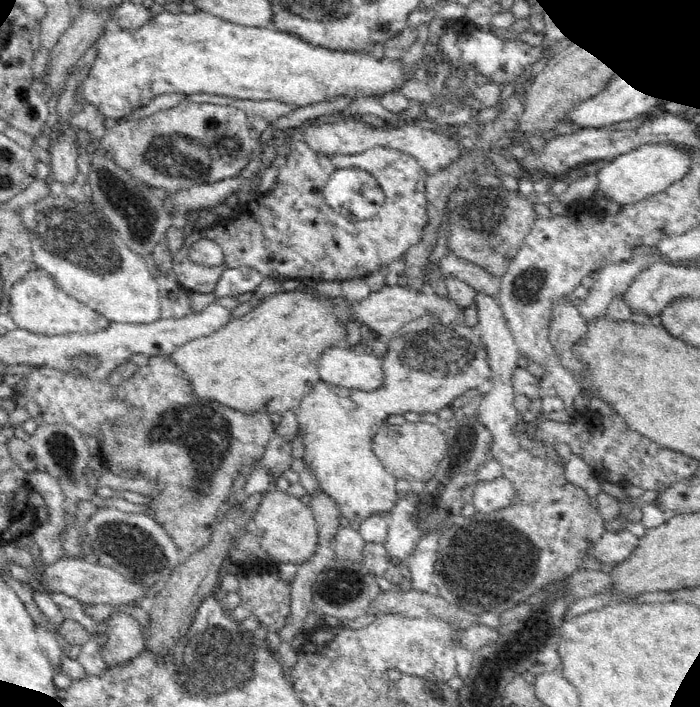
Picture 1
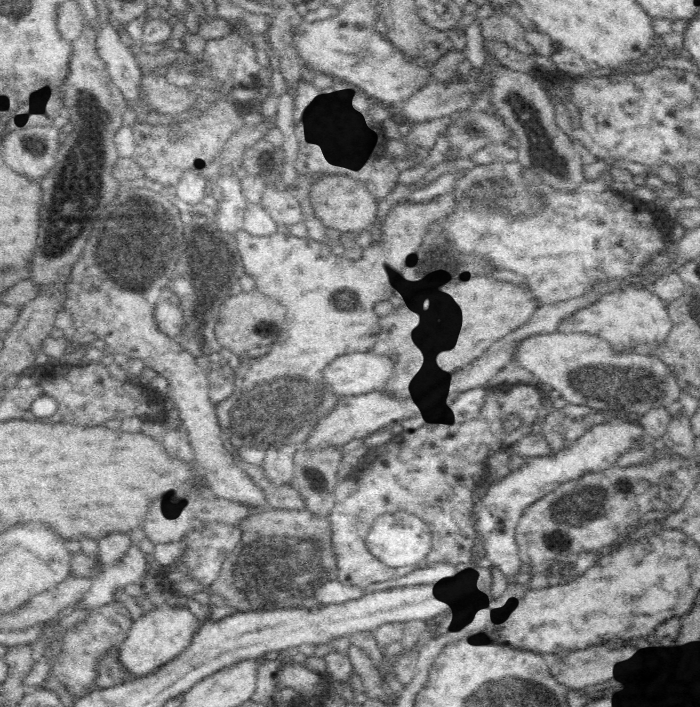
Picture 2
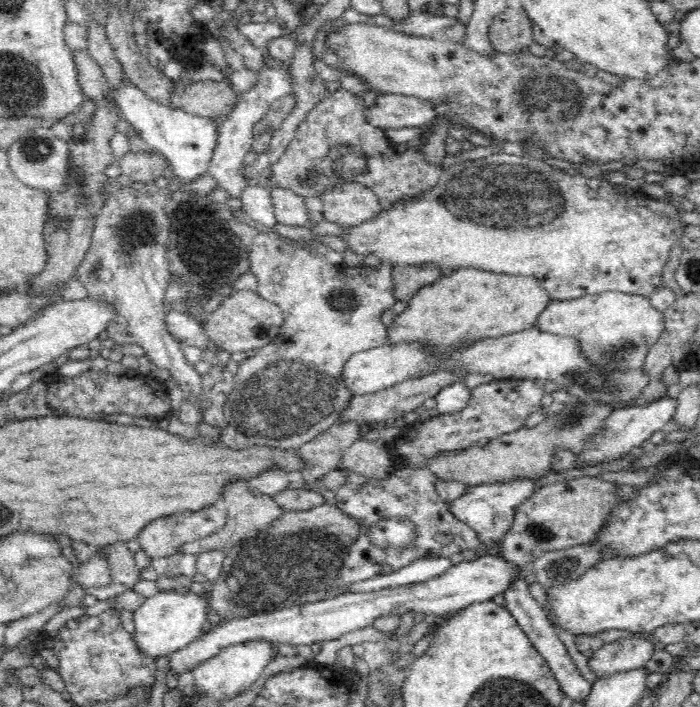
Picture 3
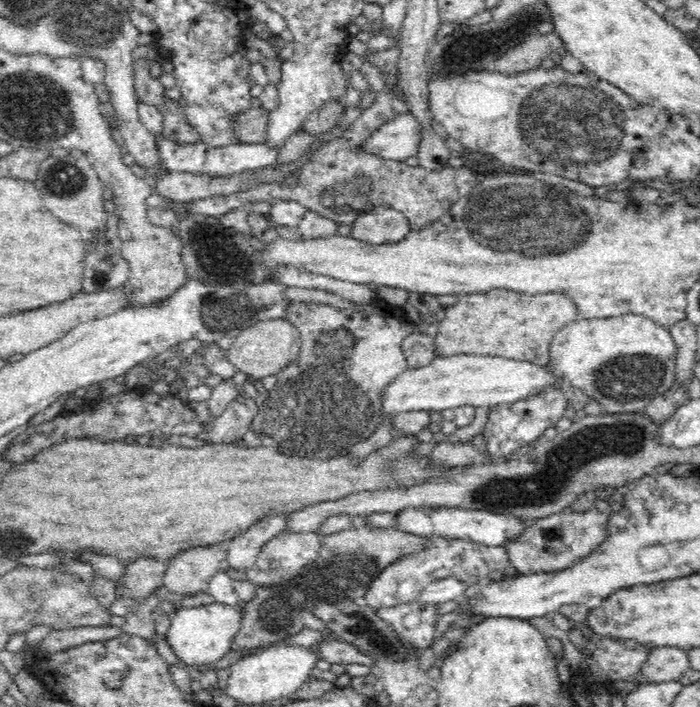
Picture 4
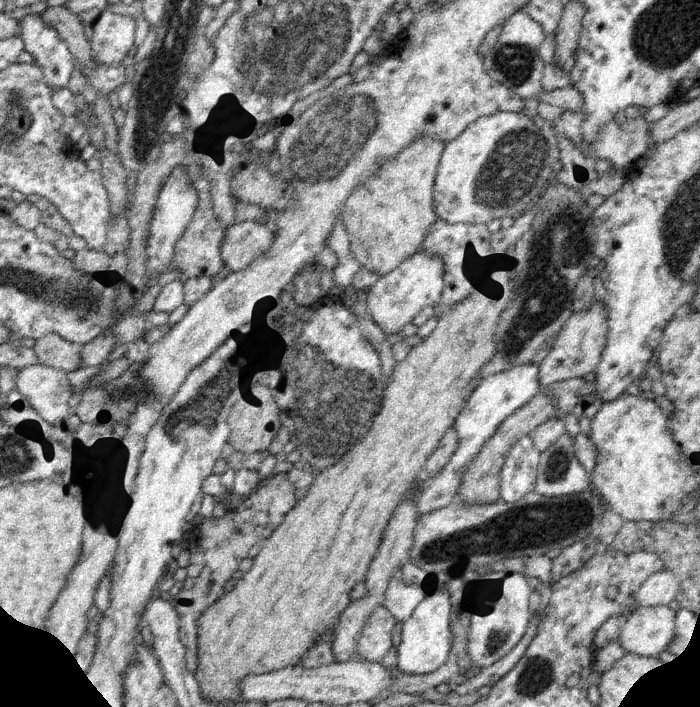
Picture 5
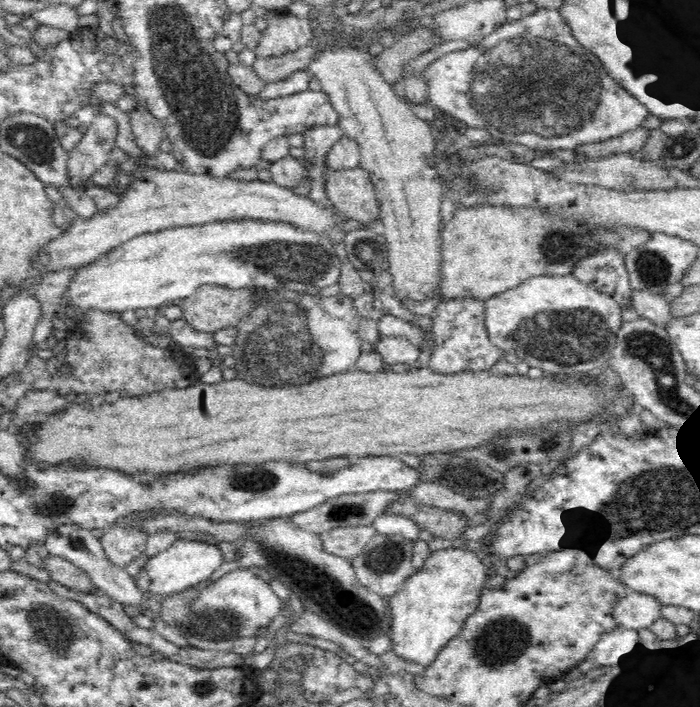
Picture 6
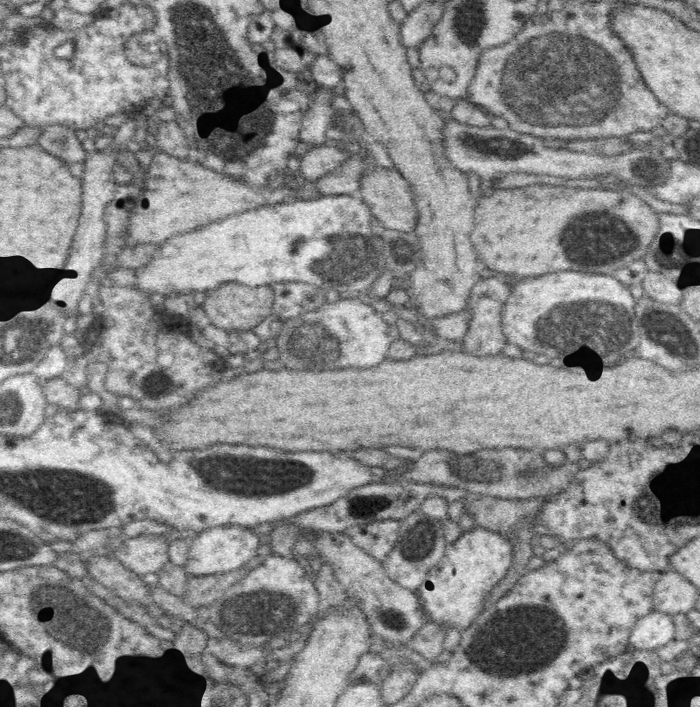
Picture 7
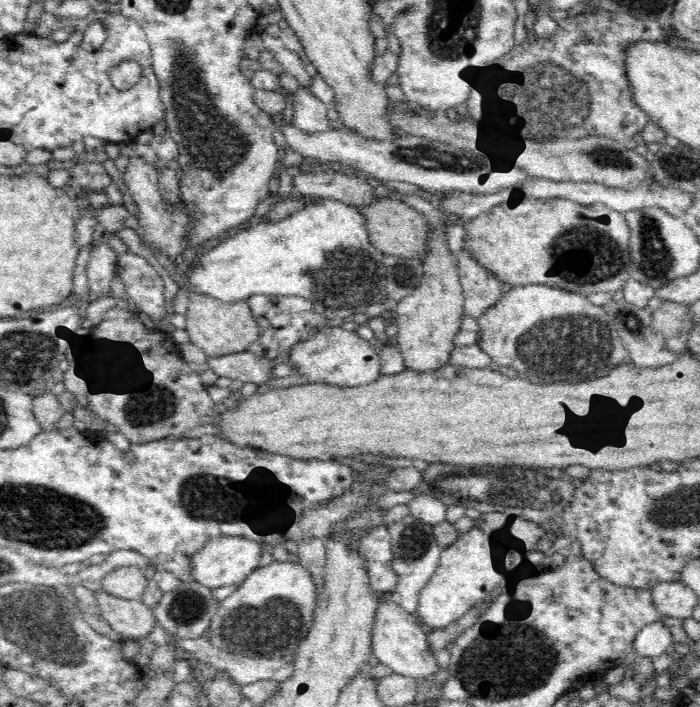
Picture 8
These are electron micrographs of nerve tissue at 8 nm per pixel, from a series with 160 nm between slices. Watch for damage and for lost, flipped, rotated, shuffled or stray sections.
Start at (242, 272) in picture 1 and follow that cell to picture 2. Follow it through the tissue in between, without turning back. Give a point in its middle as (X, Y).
(468, 405)

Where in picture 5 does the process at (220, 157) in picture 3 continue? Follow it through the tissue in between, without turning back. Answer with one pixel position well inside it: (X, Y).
(15, 139)

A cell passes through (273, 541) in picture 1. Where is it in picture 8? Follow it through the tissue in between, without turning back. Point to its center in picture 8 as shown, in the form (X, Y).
(393, 228)

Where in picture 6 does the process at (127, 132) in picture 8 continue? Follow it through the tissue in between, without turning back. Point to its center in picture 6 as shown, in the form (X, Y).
(56, 86)

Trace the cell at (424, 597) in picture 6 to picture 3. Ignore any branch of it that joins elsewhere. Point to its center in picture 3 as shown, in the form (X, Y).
(482, 702)

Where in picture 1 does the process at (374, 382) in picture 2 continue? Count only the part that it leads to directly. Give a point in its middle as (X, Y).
(363, 373)

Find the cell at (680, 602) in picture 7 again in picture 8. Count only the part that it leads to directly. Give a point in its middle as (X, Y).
(673, 599)

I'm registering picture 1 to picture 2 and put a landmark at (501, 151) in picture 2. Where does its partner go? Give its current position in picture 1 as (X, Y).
(116, 514)

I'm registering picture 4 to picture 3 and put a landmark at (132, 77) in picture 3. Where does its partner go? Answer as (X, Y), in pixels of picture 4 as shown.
(156, 102)

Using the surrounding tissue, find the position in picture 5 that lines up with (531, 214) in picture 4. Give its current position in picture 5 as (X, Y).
(331, 129)

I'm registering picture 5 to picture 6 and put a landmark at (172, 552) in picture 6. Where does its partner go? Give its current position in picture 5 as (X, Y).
(412, 616)

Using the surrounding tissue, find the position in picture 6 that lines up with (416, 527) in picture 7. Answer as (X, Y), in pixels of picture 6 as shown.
(386, 531)

